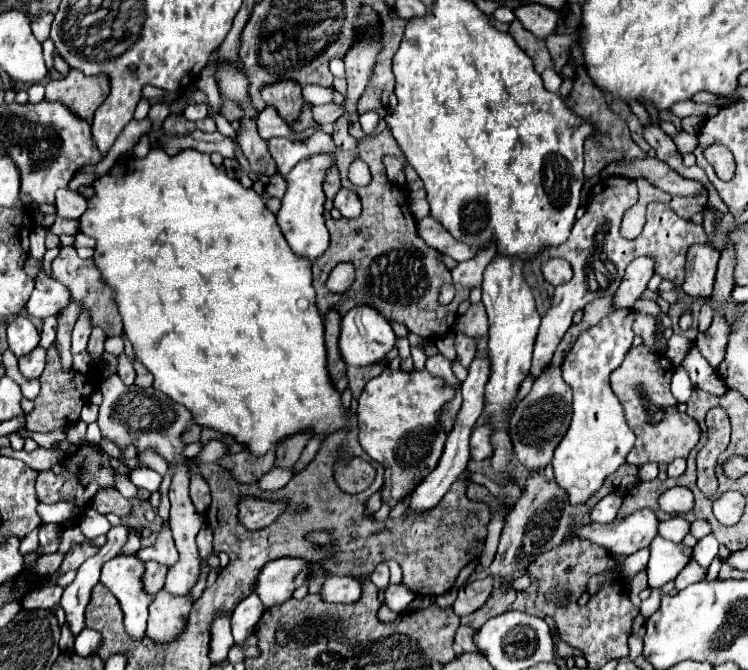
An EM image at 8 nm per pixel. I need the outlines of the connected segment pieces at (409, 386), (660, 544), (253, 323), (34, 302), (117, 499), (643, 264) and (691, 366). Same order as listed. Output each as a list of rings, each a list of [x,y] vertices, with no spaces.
[[[385,368],[363,388],[357,408],[359,444],[385,468],[381,500],[391,508],[405,500],[437,466],[447,440],[447,432],[441,424],[441,408],[453,400],[453,396],[453,386],[429,376],[427,370],[405,372],[401,368]]]
[[[657,536],[649,544],[649,552],[647,564],[649,588],[663,588],[667,582],[675,580],[693,554],[693,550],[687,548],[685,544],[675,544],[661,536]]]
[[[153,148],[147,158],[123,158],[95,184],[95,196],[89,198],[89,208],[79,220],[79,230],[97,240],[95,266],[101,270],[107,286],[111,286],[117,296],[119,314],[123,318],[125,334],[133,344],[135,356],[153,374],[153,388],[165,392],[177,404],[193,412],[193,422],[201,428],[213,428],[221,434],[233,436],[239,444],[247,446],[253,456],[263,456],[275,450],[285,438],[299,432],[309,432],[311,436],[329,436],[339,430],[347,430],[349,412],[341,402],[341,394],[335,390],[333,380],[327,372],[327,348],[325,348],[325,326],[317,312],[311,262],[297,256],[287,240],[283,238],[275,214],[267,210],[263,198],[253,188],[243,188],[241,182],[227,176],[227,170],[213,166],[209,154],[197,150],[183,150],[177,156],[167,156],[161,148]]]
[[[39,272],[37,286],[27,302],[27,314],[35,318],[45,318],[61,312],[61,308],[67,308],[71,300],[69,288],[63,288],[61,282],[45,276],[45,272]]]
[[[101,488],[93,498],[93,508],[99,514],[117,514],[117,516],[131,516],[131,502],[123,498],[117,490]]]
[[[647,256],[635,258],[623,276],[623,282],[619,286],[619,290],[613,296],[613,304],[617,310],[625,310],[625,308],[633,308],[635,300],[643,294],[643,290],[647,288],[649,278],[653,276],[653,260]]]
[[[693,348],[687,358],[683,360],[681,364],[687,372],[689,372],[689,378],[693,382],[695,388],[701,388],[701,390],[707,390],[711,394],[725,394],[729,388],[725,386],[725,382],[721,382],[719,374],[715,368],[711,368],[707,364],[707,360],[703,360],[703,356],[697,352],[697,348]]]

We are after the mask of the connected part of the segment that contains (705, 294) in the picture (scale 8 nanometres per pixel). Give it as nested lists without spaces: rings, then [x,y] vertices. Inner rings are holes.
[[[695,244],[687,252],[687,278],[683,292],[691,298],[711,298],[719,250],[711,244]]]

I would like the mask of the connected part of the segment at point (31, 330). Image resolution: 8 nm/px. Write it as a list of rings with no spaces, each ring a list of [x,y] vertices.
[[[17,316],[7,326],[7,340],[9,350],[19,358],[29,354],[39,344],[39,332],[27,316]]]

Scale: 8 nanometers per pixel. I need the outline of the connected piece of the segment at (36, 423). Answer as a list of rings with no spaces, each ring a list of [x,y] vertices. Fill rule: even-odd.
[[[51,344],[49,350],[47,350],[47,366],[45,366],[45,370],[41,374],[41,392],[35,398],[33,412],[26,415],[25,428],[31,432],[47,433],[77,422],[80,420],[83,404],[89,402],[93,392],[95,392],[95,386],[89,380],[89,374],[81,374],[81,372],[77,372],[73,368],[63,370],[57,346]]]

